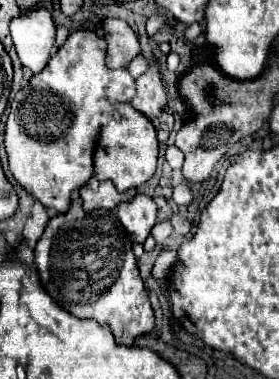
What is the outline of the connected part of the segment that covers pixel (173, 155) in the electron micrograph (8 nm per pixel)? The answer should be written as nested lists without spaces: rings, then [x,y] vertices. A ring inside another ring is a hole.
[[[168,146],[168,150],[166,150],[166,162],[170,164],[172,170],[180,170],[182,162],[184,162],[184,154],[176,146]]]

